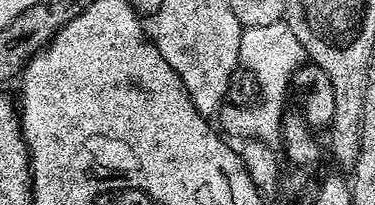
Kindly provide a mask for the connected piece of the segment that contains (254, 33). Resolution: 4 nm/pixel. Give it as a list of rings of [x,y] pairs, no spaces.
[[[285,21],[245,28],[240,37],[238,62],[242,71],[251,71],[254,74],[262,100],[252,104],[251,107],[223,106],[220,111],[223,127],[221,130],[227,136],[242,135],[243,140],[259,139],[271,145],[277,144],[282,133],[284,112],[287,110],[286,90],[292,87],[294,74],[304,63],[304,52],[300,41],[296,41],[296,33],[288,29]]]

